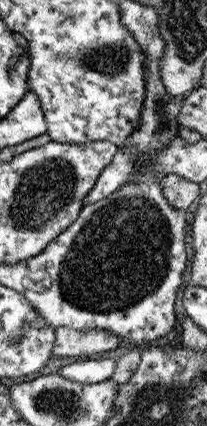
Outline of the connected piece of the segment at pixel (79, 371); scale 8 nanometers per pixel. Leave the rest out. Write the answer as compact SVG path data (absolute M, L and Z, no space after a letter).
M113 358L88 359L66 364L59 369L58 375L75 383L95 385L111 379L115 371L116 362Z

